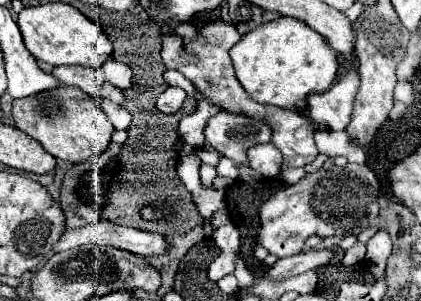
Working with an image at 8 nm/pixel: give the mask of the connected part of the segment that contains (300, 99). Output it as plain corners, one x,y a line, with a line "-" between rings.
280,17
244,35
242,41
232,47
230,59
236,69
236,79
254,101
292,111
304,109
308,95
328,91
338,73
338,57
328,43
292,17

